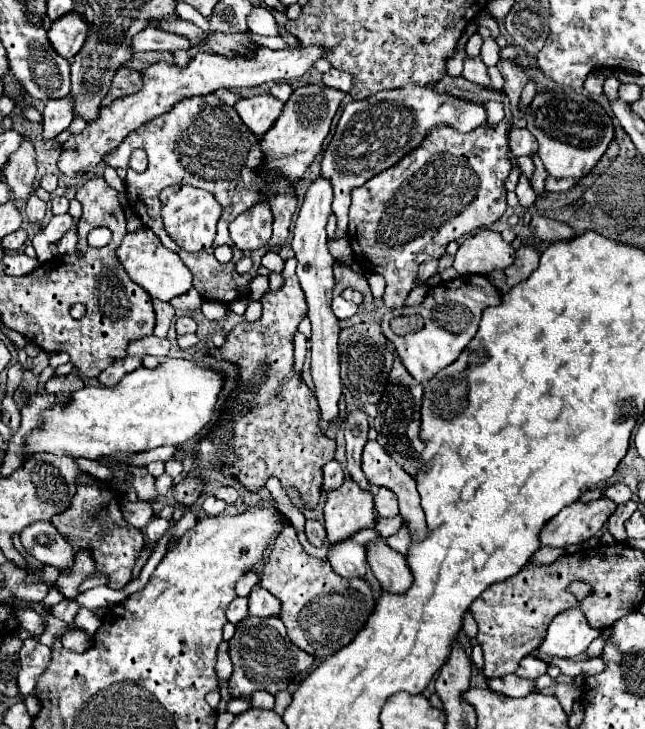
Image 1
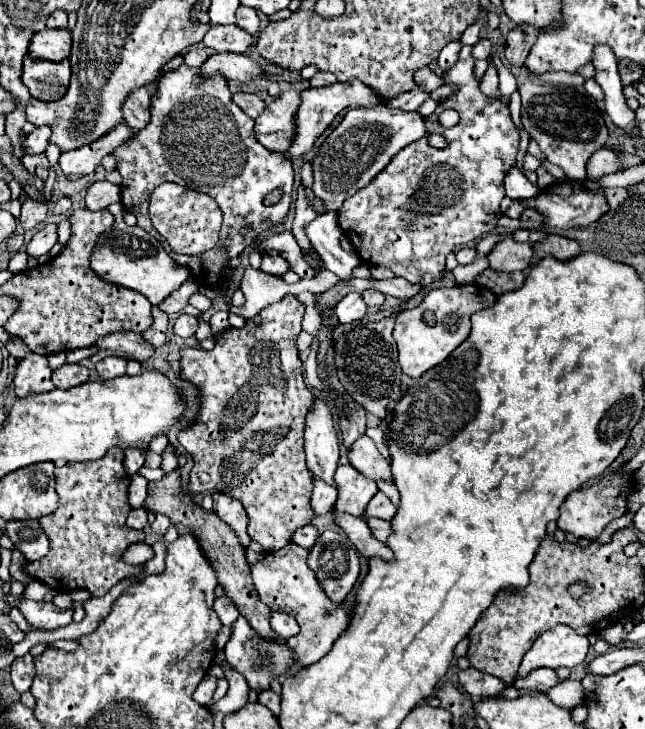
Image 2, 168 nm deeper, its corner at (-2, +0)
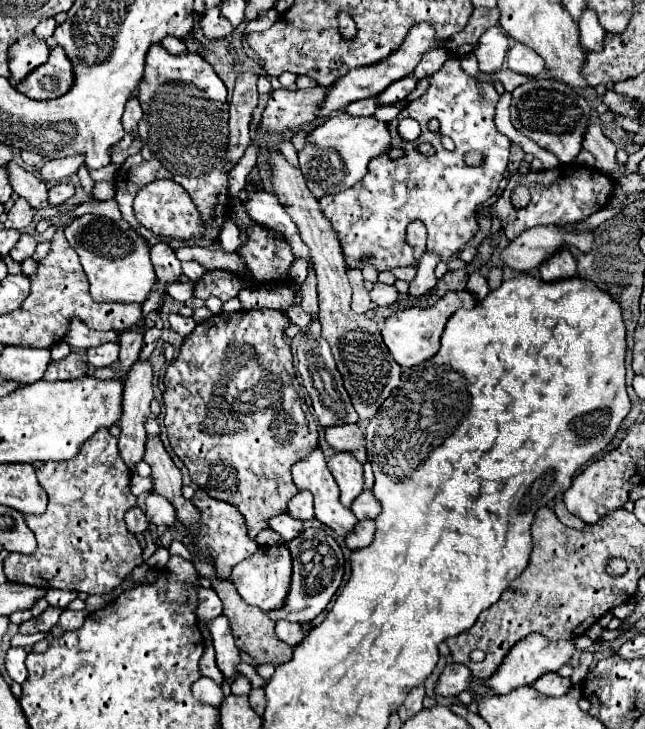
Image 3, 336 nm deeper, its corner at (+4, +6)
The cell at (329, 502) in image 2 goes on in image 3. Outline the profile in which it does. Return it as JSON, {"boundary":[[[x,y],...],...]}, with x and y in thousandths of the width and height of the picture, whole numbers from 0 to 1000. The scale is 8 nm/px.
{"boundary":[[[464,674],[445,693],[445,704],[464,715],[485,712],[485,682],[476,674]]]}

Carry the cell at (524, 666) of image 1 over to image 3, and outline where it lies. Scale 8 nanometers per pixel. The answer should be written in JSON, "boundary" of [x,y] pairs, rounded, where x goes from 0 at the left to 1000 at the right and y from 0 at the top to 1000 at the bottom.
{"boundary":[[[848,923],[848,926],[842,926],[839,931],[833,931],[833,934],[826,937],[826,942],[829,942],[836,951],[842,951],[842,953],[870,956],[870,953],[882,951],[888,940],[885,940],[885,931],[876,931],[876,929],[870,929],[870,926],[864,926],[864,923]]]}

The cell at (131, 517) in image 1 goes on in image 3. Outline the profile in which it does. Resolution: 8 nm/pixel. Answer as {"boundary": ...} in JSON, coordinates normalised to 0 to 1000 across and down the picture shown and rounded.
{"boundary":[[[206,695],[200,698],[200,704],[194,704],[194,715],[197,715],[197,723],[206,734],[219,734],[228,728],[231,723],[231,715],[225,709],[225,704],[216,698],[216,695]]]}

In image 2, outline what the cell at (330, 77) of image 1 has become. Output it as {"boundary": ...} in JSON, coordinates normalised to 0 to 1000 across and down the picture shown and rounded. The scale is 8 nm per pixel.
{"boundary":[[[495,97],[495,100],[488,100],[485,106],[482,106],[482,119],[507,119],[507,117],[516,117],[522,108],[519,108],[519,103],[513,103],[513,100],[501,100],[501,97]]]}

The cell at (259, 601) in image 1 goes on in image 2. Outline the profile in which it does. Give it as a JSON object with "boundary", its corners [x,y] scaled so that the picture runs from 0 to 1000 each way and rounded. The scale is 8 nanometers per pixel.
{"boundary":[[[420,838],[420,860],[436,877],[448,877],[451,871],[457,871],[464,866],[460,852],[451,844],[436,841],[436,838],[426,838],[426,841]]]}

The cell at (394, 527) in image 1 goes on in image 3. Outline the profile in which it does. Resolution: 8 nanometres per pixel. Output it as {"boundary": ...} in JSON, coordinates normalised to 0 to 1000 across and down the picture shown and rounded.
{"boundary":[[[557,715],[544,731],[535,734],[535,748],[547,756],[547,753],[560,753],[569,750],[581,737],[581,715]]]}

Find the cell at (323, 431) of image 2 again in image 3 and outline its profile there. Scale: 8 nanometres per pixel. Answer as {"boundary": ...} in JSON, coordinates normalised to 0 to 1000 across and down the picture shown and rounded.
{"boundary":[[[491,613],[479,627],[457,635],[451,646],[460,671],[485,679],[488,712],[513,723],[522,734],[538,734],[550,723],[553,709],[544,704],[544,698],[529,693],[526,668],[507,643],[501,619]]]}

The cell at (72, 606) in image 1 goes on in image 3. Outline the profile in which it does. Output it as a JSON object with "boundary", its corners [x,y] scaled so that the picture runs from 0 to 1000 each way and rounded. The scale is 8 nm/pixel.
{"boundary":[[[76,833],[70,841],[64,841],[60,846],[48,849],[48,852],[39,852],[29,857],[29,868],[36,871],[48,871],[48,868],[57,868],[57,866],[79,866],[88,852],[91,852],[91,844],[95,844],[95,835],[85,835],[85,833]]]}

